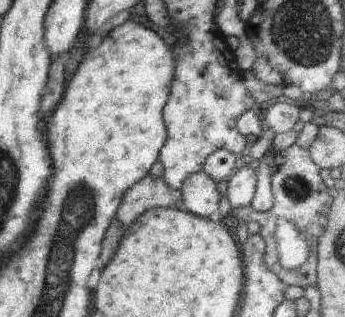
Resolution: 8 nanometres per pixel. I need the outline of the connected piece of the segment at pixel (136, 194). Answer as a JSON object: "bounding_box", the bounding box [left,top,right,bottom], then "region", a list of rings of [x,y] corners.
{"bounding_box":[115,175,182,231],"region":[[[147,175],[123,193],[115,218],[120,221],[125,231],[144,211],[153,208],[175,208],[179,199],[182,199],[181,192],[171,189],[162,177],[154,179]]]}

